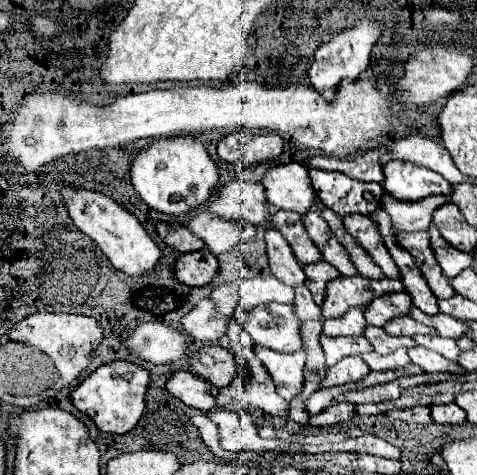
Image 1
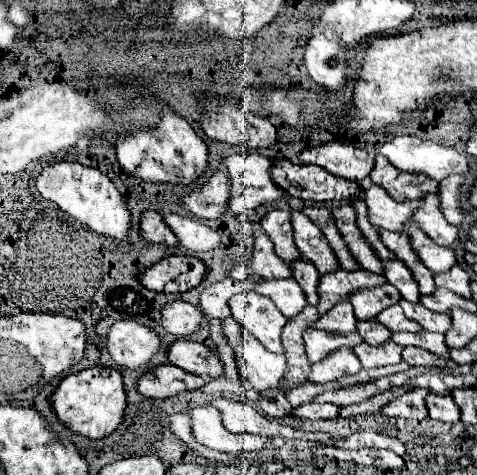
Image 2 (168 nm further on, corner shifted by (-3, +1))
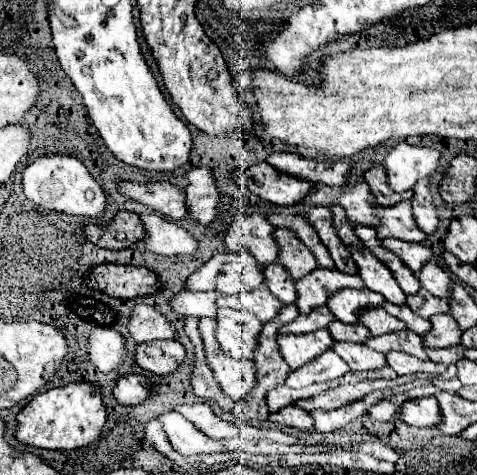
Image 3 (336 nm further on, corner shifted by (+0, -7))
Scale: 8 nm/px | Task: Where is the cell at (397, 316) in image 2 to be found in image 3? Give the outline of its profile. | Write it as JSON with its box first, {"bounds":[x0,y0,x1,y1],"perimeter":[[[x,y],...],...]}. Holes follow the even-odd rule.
{"bounds":[360,308,406,336],"perimeter":[[[374,308],[374,310],[364,312],[360,316],[360,324],[364,324],[372,332],[372,336],[382,336],[386,332],[398,332],[406,328],[402,320],[396,320],[394,316],[384,312],[384,308]]]}

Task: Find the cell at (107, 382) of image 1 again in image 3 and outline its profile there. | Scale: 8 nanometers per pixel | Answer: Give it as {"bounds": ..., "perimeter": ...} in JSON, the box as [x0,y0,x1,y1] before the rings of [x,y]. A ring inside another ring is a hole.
{"bounds":[16,382,106,450],"perimeter":[[[78,382],[36,394],[28,402],[28,406],[16,416],[16,420],[18,420],[16,428],[18,442],[36,448],[74,450],[92,444],[100,436],[106,424],[106,408],[102,402],[100,386],[90,382]]]}

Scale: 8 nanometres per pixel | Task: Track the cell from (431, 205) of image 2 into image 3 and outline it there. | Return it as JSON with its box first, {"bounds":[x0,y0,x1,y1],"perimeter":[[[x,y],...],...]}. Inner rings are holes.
{"bounds":[376,200,428,242],"perimeter":[[[404,200],[392,208],[378,208],[380,216],[380,228],[376,228],[378,238],[400,238],[406,242],[426,242],[428,234],[424,234],[412,216],[412,204],[410,200]]]}

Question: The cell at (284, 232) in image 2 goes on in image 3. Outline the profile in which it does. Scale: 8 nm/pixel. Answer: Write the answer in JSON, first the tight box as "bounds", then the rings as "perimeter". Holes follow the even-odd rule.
{"bounds":[224,214,280,266],"perimeter":[[[262,214],[236,216],[224,242],[232,252],[238,252],[240,248],[248,248],[252,256],[260,260],[260,264],[268,266],[276,262],[280,254],[280,246],[274,238],[274,230],[276,228]]]}

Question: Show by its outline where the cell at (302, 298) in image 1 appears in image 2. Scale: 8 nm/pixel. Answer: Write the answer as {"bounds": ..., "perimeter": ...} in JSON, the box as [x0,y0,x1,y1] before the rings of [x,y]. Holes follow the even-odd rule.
{"bounds":[255,280,307,318],"perimeter":[[[265,280],[255,286],[255,292],[271,298],[271,302],[287,318],[297,316],[303,306],[307,306],[307,300],[295,280]]]}

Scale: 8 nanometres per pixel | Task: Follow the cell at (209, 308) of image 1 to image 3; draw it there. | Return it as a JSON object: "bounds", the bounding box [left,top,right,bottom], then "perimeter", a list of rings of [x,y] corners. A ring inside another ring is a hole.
{"bounds":[130,304,176,342],"perimeter":[[[136,304],[130,318],[130,336],[136,342],[150,342],[150,340],[174,340],[176,332],[172,322],[160,314],[154,306]]]}

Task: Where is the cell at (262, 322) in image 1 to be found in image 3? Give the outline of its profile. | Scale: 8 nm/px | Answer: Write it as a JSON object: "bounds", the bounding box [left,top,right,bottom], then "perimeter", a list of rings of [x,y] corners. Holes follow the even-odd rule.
{"bounds":[216,308,264,358],"perimeter":[[[220,308],[216,320],[216,338],[220,340],[224,352],[232,358],[254,358],[264,322],[258,320],[252,312],[236,308]]]}

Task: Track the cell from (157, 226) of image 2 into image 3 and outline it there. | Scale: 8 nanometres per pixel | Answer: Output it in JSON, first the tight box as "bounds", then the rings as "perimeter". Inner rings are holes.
{"bounds":[86,212,144,250],"perimeter":[[[118,212],[110,226],[94,226],[86,224],[86,236],[100,248],[122,250],[134,248],[140,240],[144,240],[144,226],[140,216],[134,212]]]}

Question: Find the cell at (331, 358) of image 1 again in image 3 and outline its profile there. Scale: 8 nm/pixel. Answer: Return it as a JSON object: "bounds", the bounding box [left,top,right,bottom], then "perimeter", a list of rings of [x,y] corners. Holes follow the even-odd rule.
{"bounds":[280,330,334,370],"perimeter":[[[316,330],[308,336],[294,336],[294,334],[280,334],[280,352],[292,370],[308,364],[316,356],[326,350],[332,350],[334,340],[328,330]]]}

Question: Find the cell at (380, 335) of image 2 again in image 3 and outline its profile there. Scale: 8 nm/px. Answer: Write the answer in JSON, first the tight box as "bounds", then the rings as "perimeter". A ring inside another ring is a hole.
{"bounds":[328,320,370,344],"perimeter":[[[334,320],[332,328],[328,328],[328,332],[332,332],[334,340],[338,340],[338,342],[364,344],[370,338],[368,328],[364,328],[362,324],[344,324],[340,320]]]}

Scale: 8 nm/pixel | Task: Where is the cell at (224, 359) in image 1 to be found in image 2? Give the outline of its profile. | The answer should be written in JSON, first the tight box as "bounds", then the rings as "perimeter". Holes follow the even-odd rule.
{"bounds":[167,340,223,378],"perimeter":[[[175,340],[167,350],[167,358],[173,366],[179,366],[191,374],[209,374],[211,378],[215,378],[223,372],[217,354],[211,354],[211,350],[199,342]]]}

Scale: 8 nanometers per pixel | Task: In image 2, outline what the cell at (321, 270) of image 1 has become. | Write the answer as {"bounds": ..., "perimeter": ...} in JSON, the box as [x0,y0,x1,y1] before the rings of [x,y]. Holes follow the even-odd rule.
{"bounds":[291,260,319,304],"perimeter":[[[293,260],[291,262],[291,278],[299,282],[299,286],[303,288],[303,294],[307,296],[309,304],[317,304],[319,296],[317,296],[317,284],[319,284],[319,272],[313,264],[305,262],[305,260]]]}

